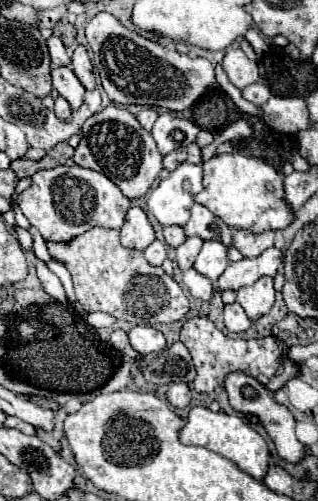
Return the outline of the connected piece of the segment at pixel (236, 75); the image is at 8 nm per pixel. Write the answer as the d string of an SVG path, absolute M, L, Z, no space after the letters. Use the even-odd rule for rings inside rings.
M230 48L222 60L222 68L228 74L230 82L236 88L246 88L248 84L258 82L258 66L254 60L250 60L240 48Z

